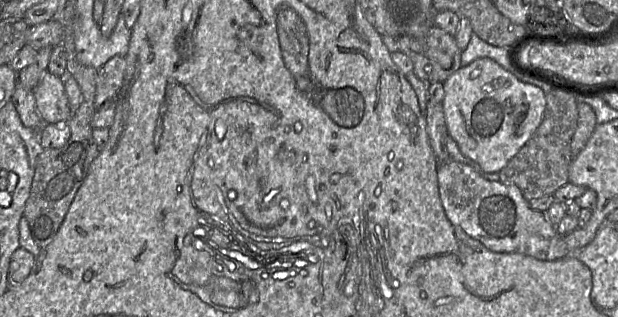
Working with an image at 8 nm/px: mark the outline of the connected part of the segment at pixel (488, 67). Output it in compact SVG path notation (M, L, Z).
M479 58L474 60L467 66L460 67L456 72L454 72L443 82L443 87L444 98L441 102L441 105L443 108L448 136L457 143L461 153L464 156L476 162L482 168L482 170L487 173L499 173L500 170L507 165L510 159L515 156L518 151L525 145L525 143L532 137L532 135L542 122L546 106L545 93L543 92L543 90L537 86L519 81L513 73L505 70L493 59Z

